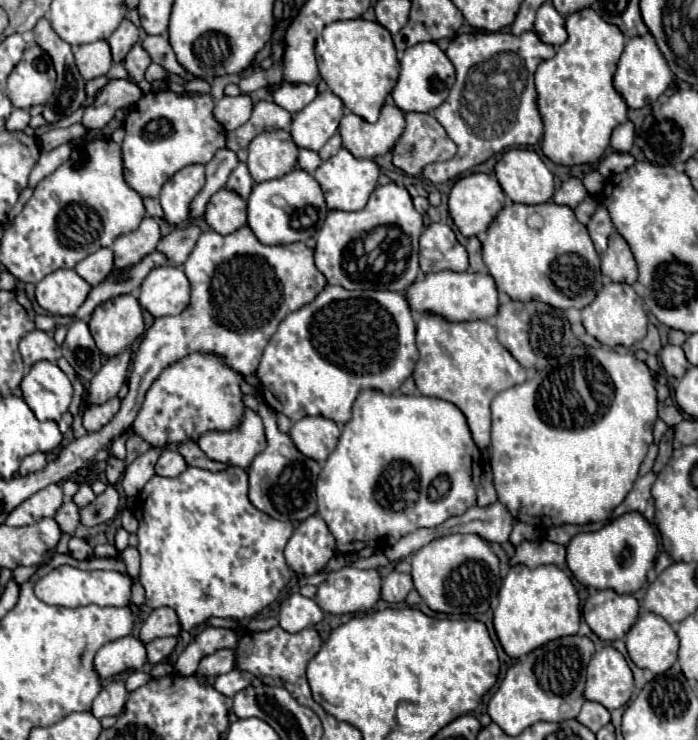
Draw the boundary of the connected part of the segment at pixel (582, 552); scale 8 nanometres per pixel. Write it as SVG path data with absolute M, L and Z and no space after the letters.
M630 511L610 521L598 531L578 533L568 543L566 563L578 583L594 589L612 589L618 593L636 593L654 567L658 553L658 535L654 527L638 513Z

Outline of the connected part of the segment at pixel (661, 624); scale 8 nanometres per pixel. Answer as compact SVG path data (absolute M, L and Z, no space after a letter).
M646 613L626 633L626 649L640 669L664 673L676 661L678 637L660 615Z

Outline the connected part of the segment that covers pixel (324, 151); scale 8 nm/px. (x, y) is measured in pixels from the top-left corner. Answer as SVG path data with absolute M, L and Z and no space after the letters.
M336 133L336 135L318 151L318 155L320 155L322 161L326 161L326 159L330 159L332 155L336 155L336 153L340 151L340 147L342 147L342 139L340 139L340 135Z

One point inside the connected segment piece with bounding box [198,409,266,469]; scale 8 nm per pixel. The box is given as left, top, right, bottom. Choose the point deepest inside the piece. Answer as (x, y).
(238, 447)

